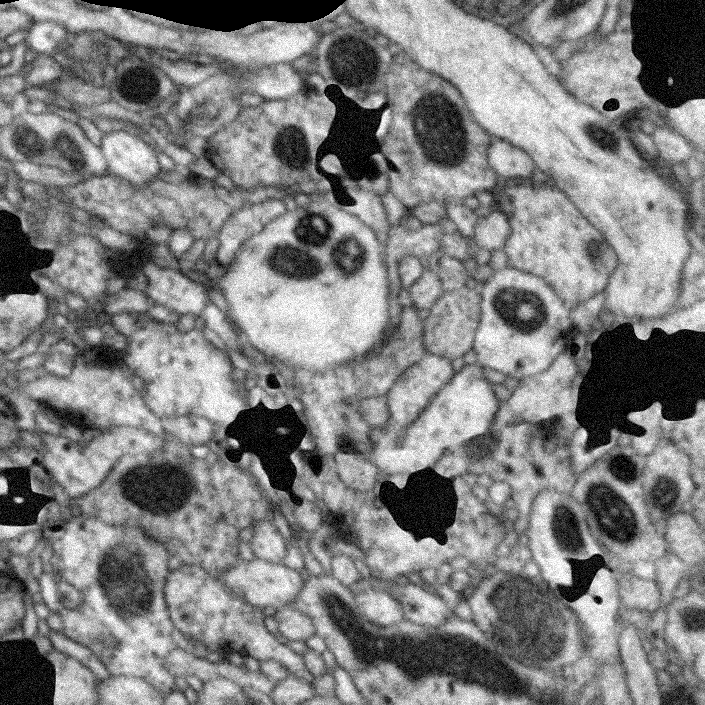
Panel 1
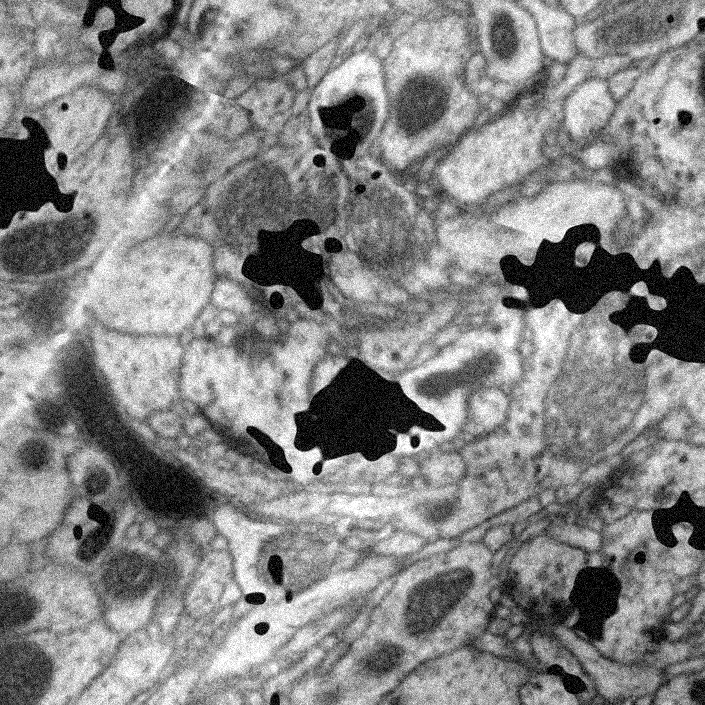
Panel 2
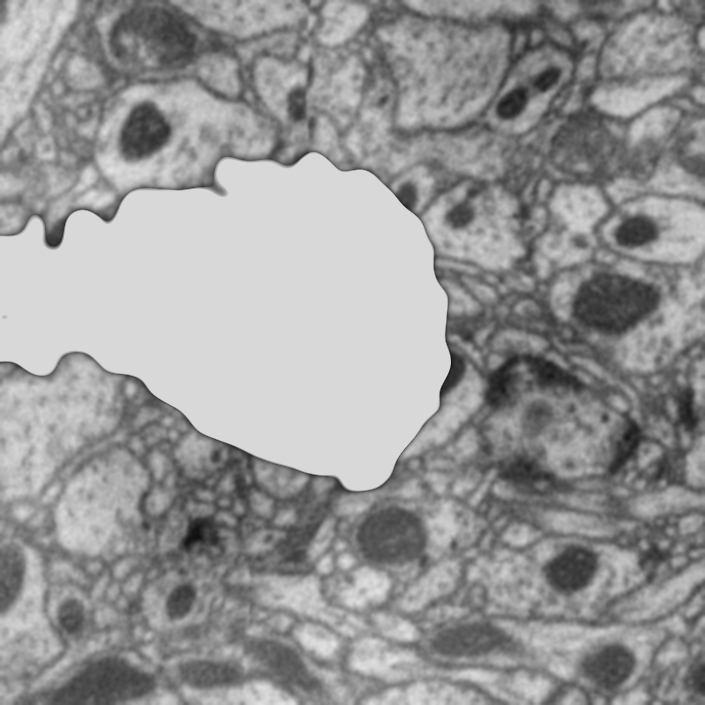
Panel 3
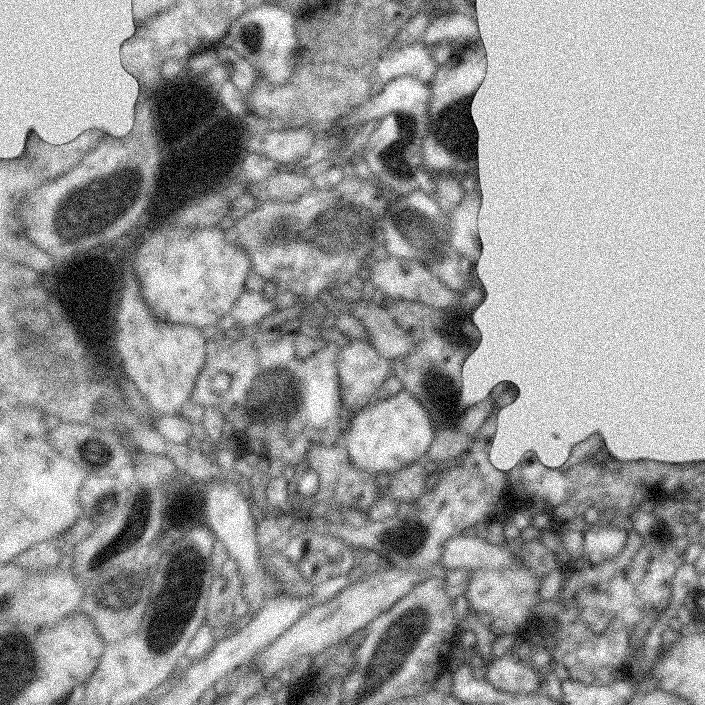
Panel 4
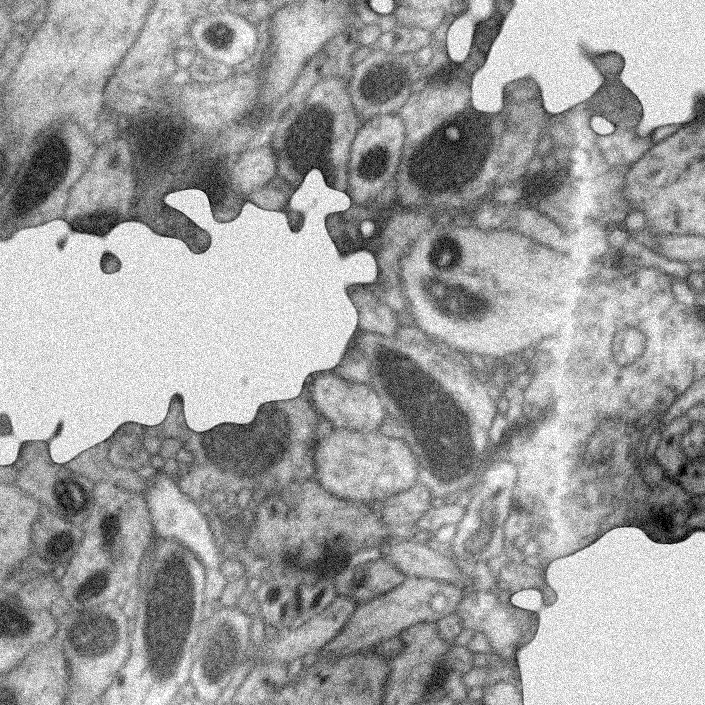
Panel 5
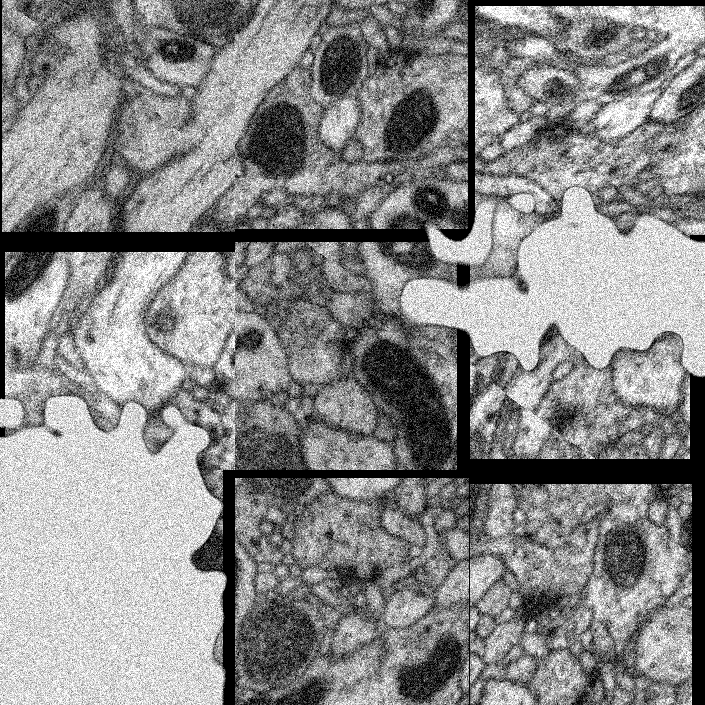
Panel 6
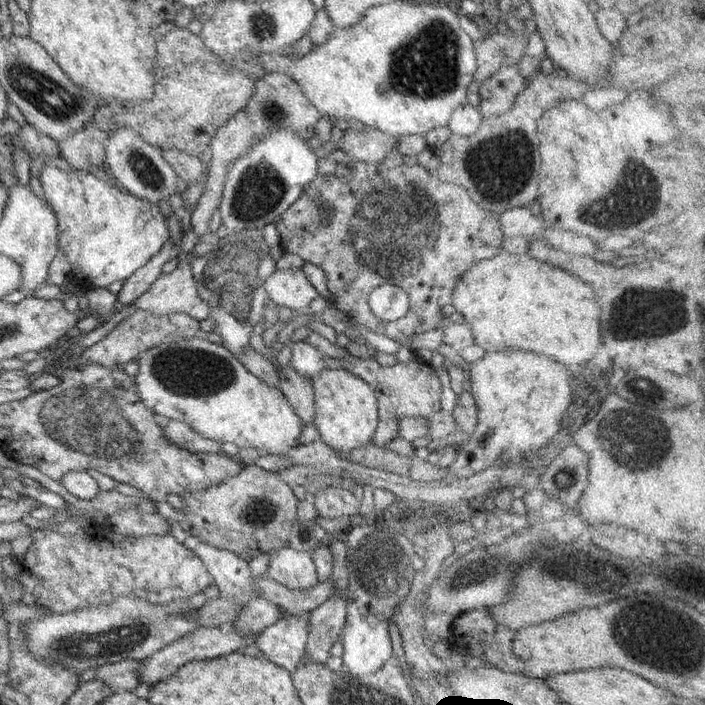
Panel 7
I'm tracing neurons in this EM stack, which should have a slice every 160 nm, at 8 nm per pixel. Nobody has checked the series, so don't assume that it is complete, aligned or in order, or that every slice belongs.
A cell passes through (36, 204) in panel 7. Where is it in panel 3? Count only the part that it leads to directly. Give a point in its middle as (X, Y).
(578, 208)

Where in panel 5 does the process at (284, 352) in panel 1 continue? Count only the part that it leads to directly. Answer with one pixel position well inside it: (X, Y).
(473, 292)

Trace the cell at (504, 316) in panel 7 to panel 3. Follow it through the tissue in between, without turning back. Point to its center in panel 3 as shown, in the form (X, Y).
(65, 394)

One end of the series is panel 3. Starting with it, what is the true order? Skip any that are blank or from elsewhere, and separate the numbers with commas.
3, 7, 2, 4, 5, 6, 1

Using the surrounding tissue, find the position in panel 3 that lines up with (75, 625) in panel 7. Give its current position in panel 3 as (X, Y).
(580, 640)

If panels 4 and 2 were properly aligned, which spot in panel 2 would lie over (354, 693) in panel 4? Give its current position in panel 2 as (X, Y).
(395, 647)

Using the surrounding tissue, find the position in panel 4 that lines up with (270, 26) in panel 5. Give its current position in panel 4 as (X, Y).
(291, 18)

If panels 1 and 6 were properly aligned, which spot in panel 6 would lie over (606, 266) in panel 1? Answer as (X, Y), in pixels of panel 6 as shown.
(160, 329)

